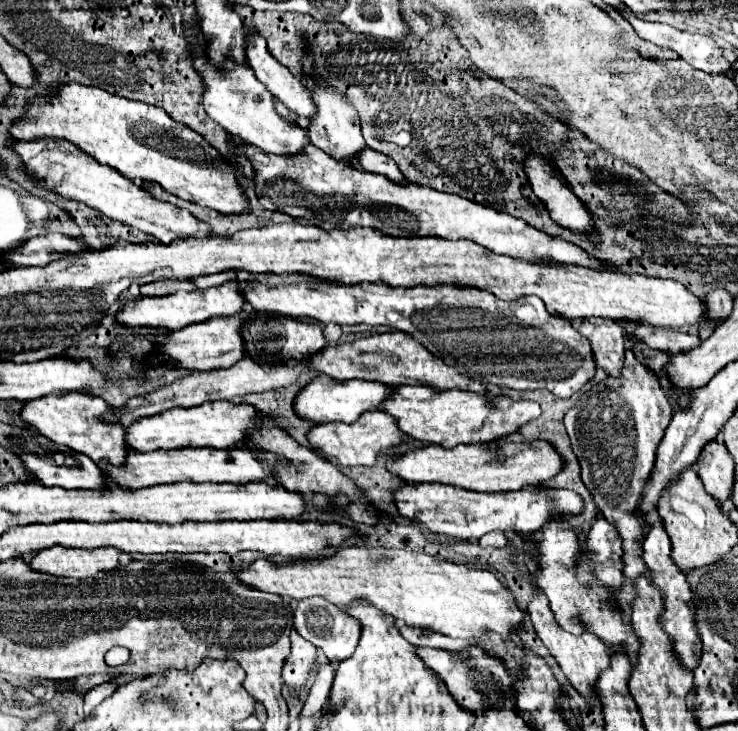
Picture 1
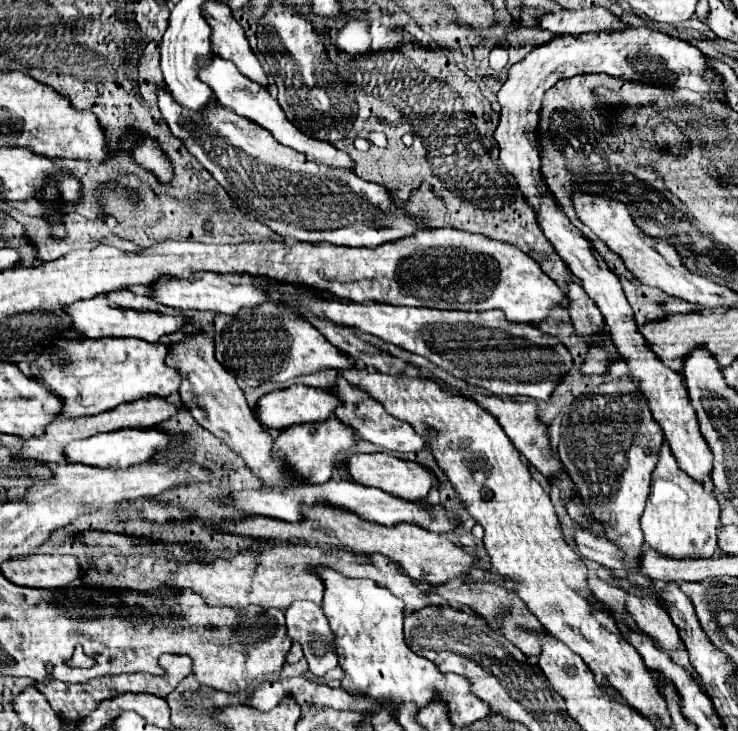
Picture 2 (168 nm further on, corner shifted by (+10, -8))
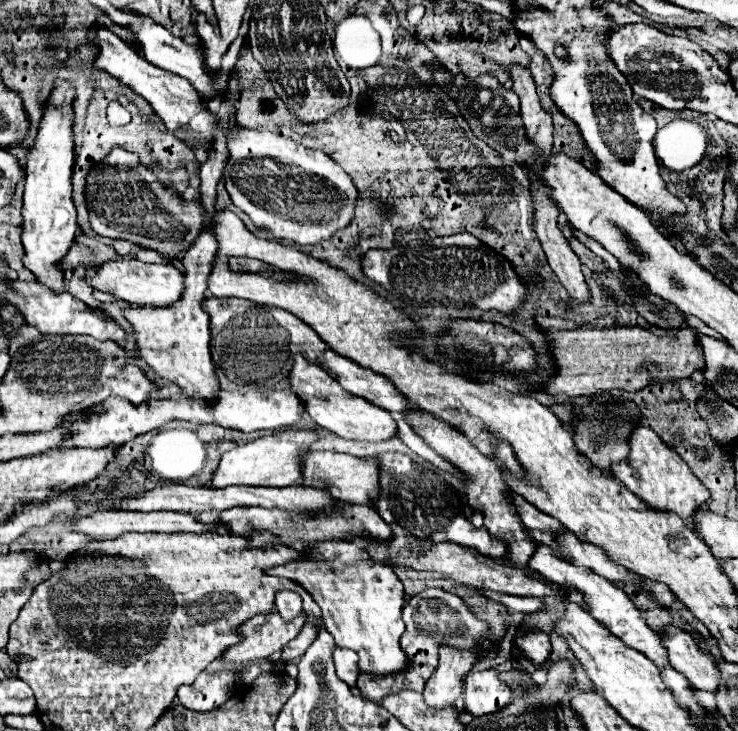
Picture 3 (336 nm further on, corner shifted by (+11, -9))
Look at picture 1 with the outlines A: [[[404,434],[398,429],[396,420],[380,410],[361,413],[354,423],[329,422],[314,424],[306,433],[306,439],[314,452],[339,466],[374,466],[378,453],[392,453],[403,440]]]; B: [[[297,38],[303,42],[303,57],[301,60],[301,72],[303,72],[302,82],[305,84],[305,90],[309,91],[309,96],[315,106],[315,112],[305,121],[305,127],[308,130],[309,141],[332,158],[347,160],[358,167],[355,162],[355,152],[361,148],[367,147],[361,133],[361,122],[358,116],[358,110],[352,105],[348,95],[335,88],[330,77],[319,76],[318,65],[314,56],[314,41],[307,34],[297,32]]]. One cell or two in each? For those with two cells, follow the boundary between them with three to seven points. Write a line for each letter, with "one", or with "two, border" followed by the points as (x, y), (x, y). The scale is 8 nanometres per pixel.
A: one
B: one

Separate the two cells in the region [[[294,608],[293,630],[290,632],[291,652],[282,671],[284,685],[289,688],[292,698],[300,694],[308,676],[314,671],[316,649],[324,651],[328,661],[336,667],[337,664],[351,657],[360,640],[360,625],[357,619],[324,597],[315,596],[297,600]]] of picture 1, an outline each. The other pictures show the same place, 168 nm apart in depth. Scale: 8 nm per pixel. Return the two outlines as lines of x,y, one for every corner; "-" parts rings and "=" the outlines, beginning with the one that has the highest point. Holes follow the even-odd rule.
320,596
297,600
294,608
293,630
314,644
317,649
324,651
324,655
333,666
336,667
337,664
351,657
360,640
360,625
357,619
=
296,630
290,632
290,642
291,652
284,664
282,677
292,698
296,698
306,685
308,676
314,671
317,647
297,634

